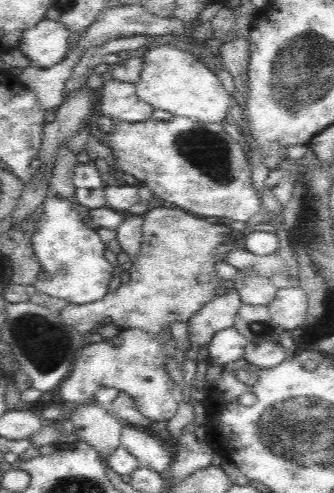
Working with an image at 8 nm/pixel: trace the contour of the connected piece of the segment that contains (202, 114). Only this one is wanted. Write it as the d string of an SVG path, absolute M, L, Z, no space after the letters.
M171 42L159 46L149 46L143 56L144 64L139 79L135 82L135 93L142 102L147 102L152 108L167 110L178 116L188 116L191 120L199 122L218 123L225 119L230 112L230 94L224 89L218 77L195 54L175 46Z

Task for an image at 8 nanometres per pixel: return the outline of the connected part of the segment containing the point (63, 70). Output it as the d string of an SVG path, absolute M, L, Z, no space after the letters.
M74 46L73 52L59 64L48 69L40 69L33 65L26 66L18 70L15 78L22 82L23 86L36 93L42 109L55 110L59 104L64 102L66 79L70 76L72 68L78 64L82 54L84 51L78 51Z

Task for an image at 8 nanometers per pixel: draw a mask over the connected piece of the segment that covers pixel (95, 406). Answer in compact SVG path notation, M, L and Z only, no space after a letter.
M96 400L80 403L69 413L80 440L86 441L100 457L108 457L119 444L123 422L109 407Z

